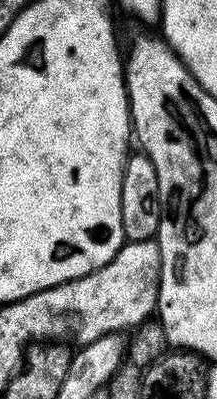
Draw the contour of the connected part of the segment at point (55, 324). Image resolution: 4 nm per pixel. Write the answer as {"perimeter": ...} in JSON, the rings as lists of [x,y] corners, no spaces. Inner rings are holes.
{"perimeter":[[[157,240],[125,242],[108,265],[102,266],[82,278],[73,279],[39,292],[38,309],[46,313],[46,321],[40,323],[37,328],[40,338],[42,341],[56,341],[63,338],[62,335],[71,329],[71,321],[74,318],[76,318],[77,342],[82,345],[98,340],[102,336],[125,332],[124,329],[137,328],[149,320],[157,310],[161,272],[160,249]]]}

